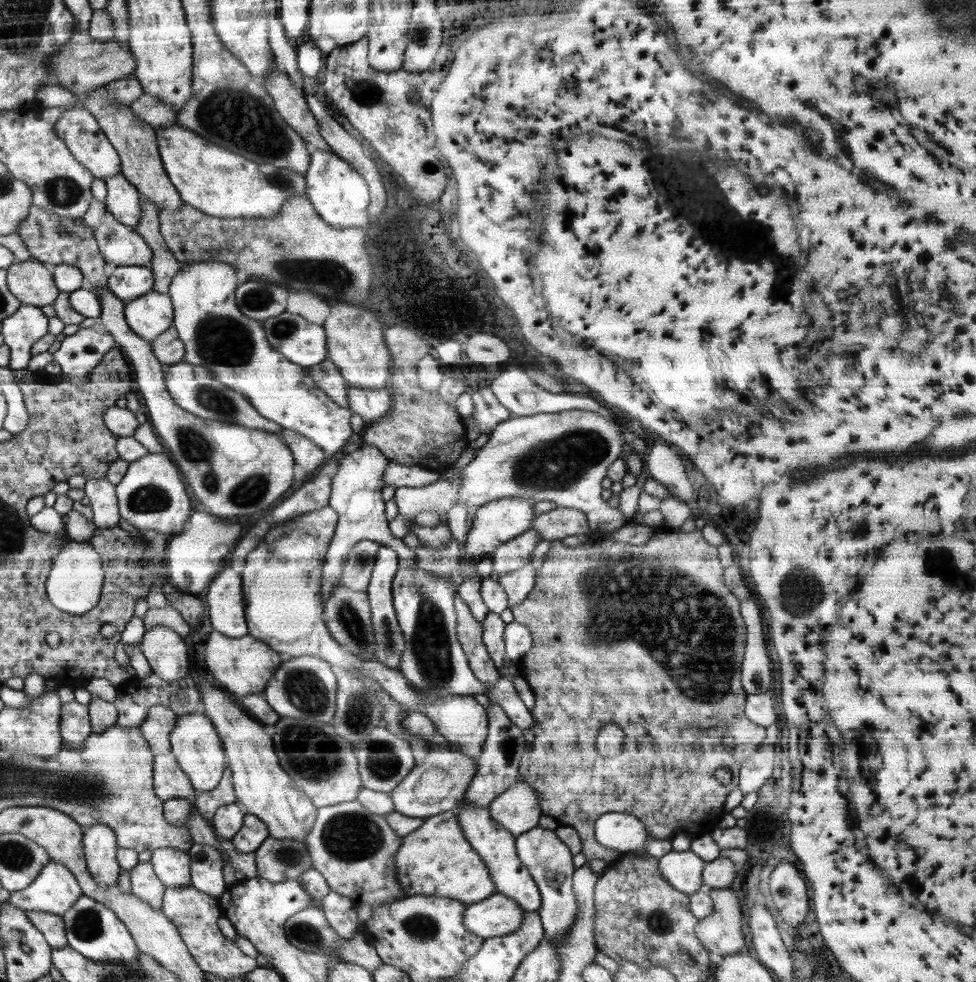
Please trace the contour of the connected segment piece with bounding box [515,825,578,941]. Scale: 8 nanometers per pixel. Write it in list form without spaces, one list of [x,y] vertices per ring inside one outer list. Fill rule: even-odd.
[[[540,825],[515,837],[515,845],[518,858],[523,865],[526,865],[531,878],[538,885],[541,896],[538,913],[543,924],[545,938],[554,937],[558,941],[566,939],[566,933],[578,913],[578,902],[572,888],[573,875],[577,869],[573,865],[570,849],[556,836],[554,830],[543,829]]]

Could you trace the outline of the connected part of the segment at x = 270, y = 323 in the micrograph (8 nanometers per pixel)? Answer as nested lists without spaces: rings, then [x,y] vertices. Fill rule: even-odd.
[[[284,311],[278,316],[261,322],[266,334],[266,341],[274,350],[283,354],[294,364],[309,367],[324,362],[327,359],[328,345],[323,326],[308,323],[302,316]]]

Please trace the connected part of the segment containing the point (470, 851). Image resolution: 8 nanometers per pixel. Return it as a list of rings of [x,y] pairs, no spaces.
[[[444,812],[424,819],[416,830],[402,838],[402,845],[396,851],[398,884],[404,894],[448,896],[462,904],[472,904],[496,892],[486,864],[462,834],[462,827],[454,812]]]

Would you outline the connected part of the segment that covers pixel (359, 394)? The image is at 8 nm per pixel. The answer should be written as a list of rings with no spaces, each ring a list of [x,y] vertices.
[[[348,388],[349,410],[359,414],[366,423],[376,421],[386,416],[392,408],[392,398],[386,389]]]

